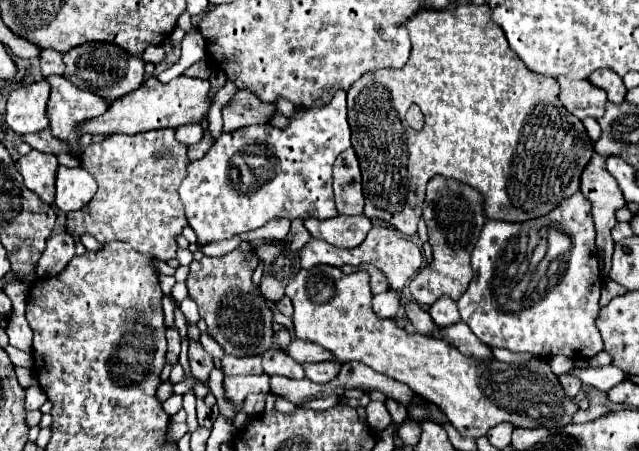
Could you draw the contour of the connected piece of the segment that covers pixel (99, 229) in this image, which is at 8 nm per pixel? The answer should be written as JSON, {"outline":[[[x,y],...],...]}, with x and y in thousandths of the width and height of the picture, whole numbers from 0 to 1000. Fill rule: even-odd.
{"outline":[[[263,284],[235,288],[222,297],[207,297],[207,302],[178,297],[156,319],[144,315],[128,341],[128,373],[147,390],[153,421],[131,461],[103,479],[103,506],[116,514],[119,523],[138,514],[156,541],[178,537],[178,532],[197,537],[210,554],[225,563],[241,563],[247,576],[257,576],[257,581],[266,572],[275,572],[275,554],[279,554],[275,528],[285,519],[288,501],[294,501],[288,452],[279,435],[279,412],[291,395],[291,368],[297,364],[291,337],[294,337],[294,324],[279,315],[272,302],[272,288],[263,288]]]}

